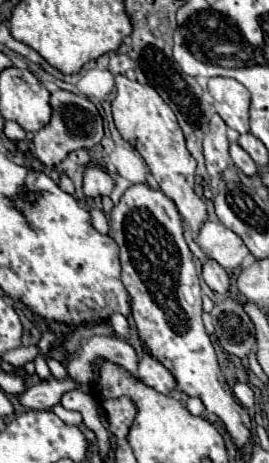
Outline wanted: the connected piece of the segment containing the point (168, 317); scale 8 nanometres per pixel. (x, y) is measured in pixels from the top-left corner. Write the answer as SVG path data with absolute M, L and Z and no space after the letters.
M146 183L132 185L124 191L118 205L114 205L110 213L110 233L116 245L120 247L120 263L122 263L122 283L132 299L132 317L138 325L140 339L176 379L176 387L172 393L180 395L186 393L188 397L202 399L204 407L216 413L224 423L228 433L234 437L236 443L250 441L250 417L246 409L236 401L232 389L228 387L224 373L216 361L214 347L202 323L202 297L200 297L200 283L198 273L194 267L194 257L184 241L182 235L182 219L176 205L160 191Z

